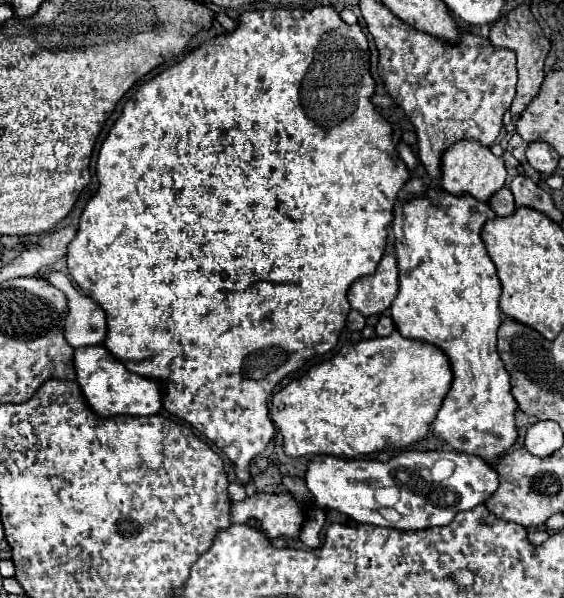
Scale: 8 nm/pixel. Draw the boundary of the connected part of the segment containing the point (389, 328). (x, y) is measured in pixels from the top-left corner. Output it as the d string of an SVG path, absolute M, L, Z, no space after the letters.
M386 313L380 315L380 321L378 321L378 325L376 325L374 329L376 329L376 335L378 335L378 337L382 337L382 335L388 337L388 335L394 331L394 321L392 321L392 317L386 315Z

